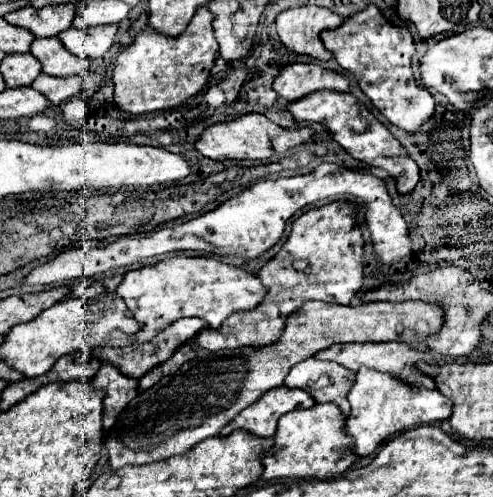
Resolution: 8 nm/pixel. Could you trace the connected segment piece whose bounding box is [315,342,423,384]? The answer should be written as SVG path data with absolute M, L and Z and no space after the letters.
M365 342L365 344L333 344L327 350L317 352L315 356L317 360L333 360L337 364L343 364L345 368L357 372L361 366L373 368L373 370L381 370L381 372L389 372L395 378L401 378L409 384L419 382L421 380L421 372L417 370L417 360L423 358L423 350L401 344L401 342L381 342L381 344L373 344L373 342Z

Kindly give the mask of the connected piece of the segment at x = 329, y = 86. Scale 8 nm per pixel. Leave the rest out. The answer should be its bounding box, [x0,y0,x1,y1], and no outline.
[273,62,349,102]

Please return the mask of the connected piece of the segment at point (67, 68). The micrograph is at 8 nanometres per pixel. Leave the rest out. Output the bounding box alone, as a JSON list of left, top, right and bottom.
[31,36,87,76]

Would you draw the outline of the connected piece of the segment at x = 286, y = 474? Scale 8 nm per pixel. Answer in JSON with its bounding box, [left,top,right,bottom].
[263,404,359,480]

